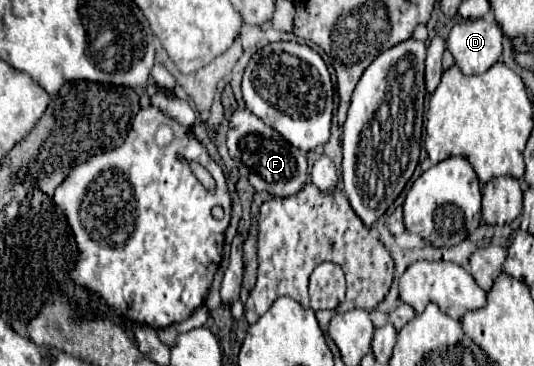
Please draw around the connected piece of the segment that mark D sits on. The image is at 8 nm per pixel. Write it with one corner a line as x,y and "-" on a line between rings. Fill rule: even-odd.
462,20
448,36
448,50
464,74
484,74
502,54
502,30
494,20

